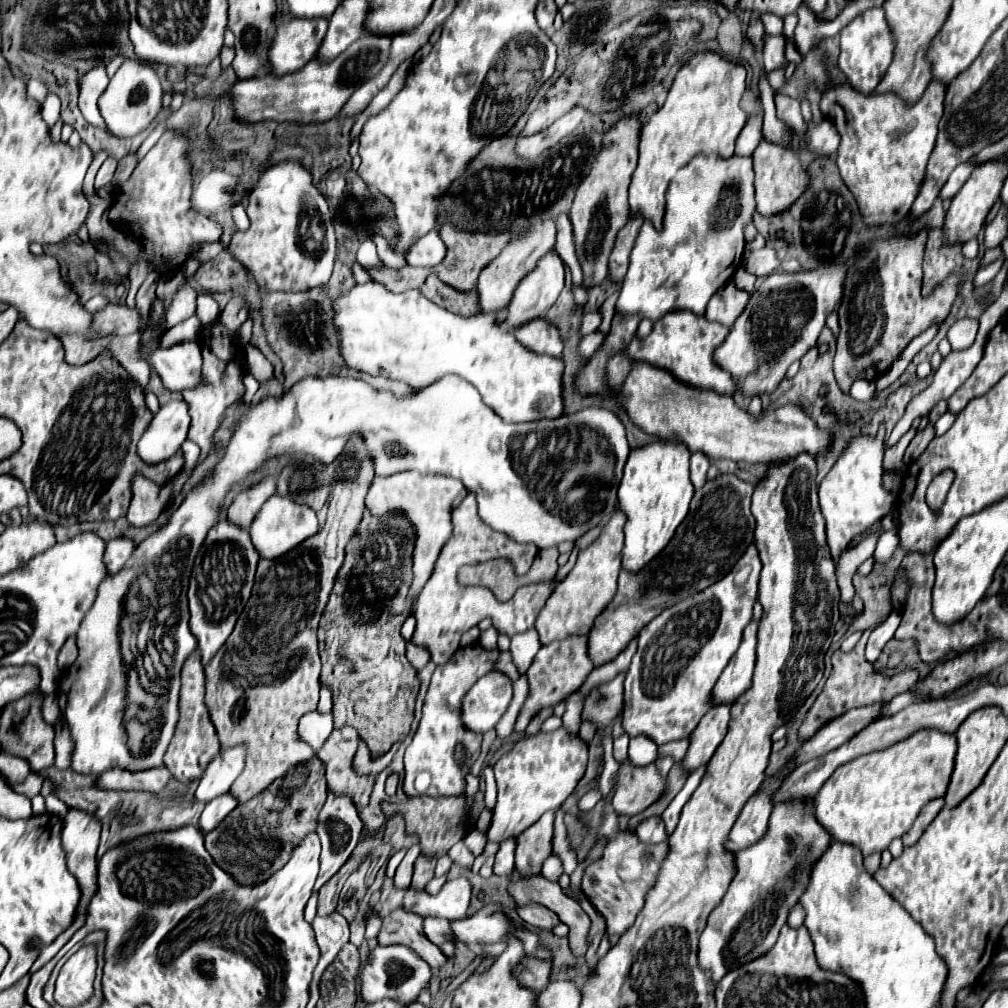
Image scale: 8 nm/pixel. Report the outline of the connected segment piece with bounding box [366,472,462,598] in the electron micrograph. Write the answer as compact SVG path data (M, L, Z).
M398 472L392 476L376 476L368 496L366 496L366 508L374 516L384 516L388 512L404 512L406 518L412 522L412 526L418 532L416 550L414 550L414 582L410 588L410 598L416 598L430 578L434 564L438 560L438 554L446 540L452 534L452 502L462 492L462 482L454 478L446 478L440 474L418 474L418 472Z

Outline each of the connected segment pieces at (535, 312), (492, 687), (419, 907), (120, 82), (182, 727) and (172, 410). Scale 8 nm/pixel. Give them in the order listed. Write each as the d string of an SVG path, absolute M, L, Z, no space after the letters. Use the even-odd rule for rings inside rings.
M550 250L538 260L536 268L518 284L508 304L508 320L504 322L504 326L510 330L538 318L556 302L562 288L564 262L556 250Z
M500 672L482 676L462 700L462 724L470 732L492 730L512 700L512 684Z
M460 876L460 878L448 880L436 896L430 896L424 890L418 892L414 888L408 888L402 908L418 916L438 916L446 920L460 920L460 918L466 918L470 896L472 896L472 884L464 876Z
M126 58L118 68L118 72L110 78L108 88L100 94L98 108L110 134L120 138L130 138L140 134L162 108L162 88L158 74L154 72L152 66L146 66L140 60Z
M194 650L190 658L186 658L180 674L182 686L180 686L180 700L178 700L178 726L174 730L174 738L164 754L164 764L172 772L172 776L180 782L194 782L202 776L208 762L220 752L220 740L216 736L216 728L208 716L206 704L204 704L204 670L200 664L200 652Z
M184 400L164 404L138 442L138 456L148 464L158 464L174 456L186 440L188 424L190 416Z

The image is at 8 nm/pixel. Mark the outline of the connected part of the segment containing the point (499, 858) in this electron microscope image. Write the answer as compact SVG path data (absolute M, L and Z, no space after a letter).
M508 838L500 844L500 850L496 854L496 864L494 864L496 876L510 876L514 872L514 850L516 850L514 838Z

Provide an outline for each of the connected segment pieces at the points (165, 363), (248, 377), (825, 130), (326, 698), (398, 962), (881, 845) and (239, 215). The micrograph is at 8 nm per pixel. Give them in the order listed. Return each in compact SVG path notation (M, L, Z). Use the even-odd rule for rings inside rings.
M186 340L170 348L158 348L152 352L150 362L168 390L182 392L182 388L194 388L200 380L202 354L200 344L194 340Z
M247 369L245 370L246 372L244 372L243 382L246 388L246 392L244 394L243 401L245 403L250 403L252 401L253 396L259 388L259 383L251 374L251 372L249 372Z
M826 118L818 126L808 122L808 146L816 156L836 154L836 150L840 146L840 134L838 134L836 126Z
M320 684L320 702L318 702L320 712L330 712L332 710L332 696L326 684Z
M376 946L376 950L370 954L366 966L360 972L360 996L366 1004L378 1002L382 998L396 1000L400 1004L410 1004L416 1000L416 996L428 988L428 982L432 978L430 966L420 960L410 948L406 946Z
M918 730L884 750L858 756L852 762L842 764L816 794L814 806L818 822L832 834L834 840L858 846L864 856L872 852L882 852L894 838L900 838L906 830L910 830L926 802L946 794L950 774L954 770L954 756L956 738L952 734L942 734L938 730Z
M236 204L236 206L232 208L232 216L234 216L234 224L236 224L236 228L238 228L240 232L250 226L250 220L248 220L248 214L246 214L244 204Z

